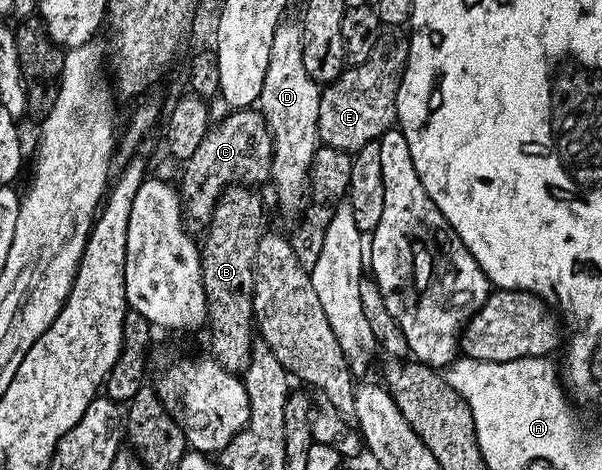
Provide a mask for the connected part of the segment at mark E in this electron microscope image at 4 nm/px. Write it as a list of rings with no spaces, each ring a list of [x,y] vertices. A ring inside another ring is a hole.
[[[384,28],[376,40],[376,48],[372,48],[372,56],[368,56],[364,64],[343,69],[341,76],[322,90],[320,120],[318,121],[318,141],[321,145],[355,152],[369,141],[381,138],[384,132],[395,129],[398,120],[396,92],[400,88],[400,80],[406,67],[409,51],[410,39],[405,29]]]

